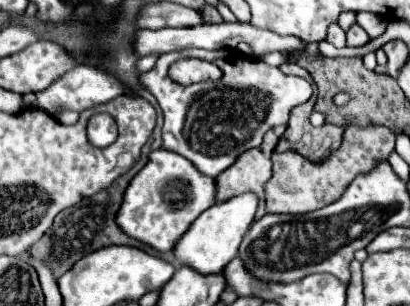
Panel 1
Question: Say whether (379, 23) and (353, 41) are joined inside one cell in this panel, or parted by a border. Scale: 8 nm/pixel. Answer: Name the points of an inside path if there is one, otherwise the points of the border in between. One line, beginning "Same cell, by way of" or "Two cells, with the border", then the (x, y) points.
Two cells, with the border (356, 24), (362, 27), (362, 29), (366, 31), (366, 33), (370, 36), (371, 39)

